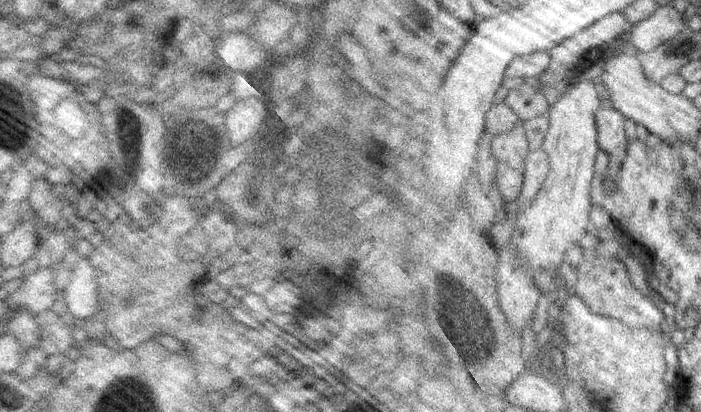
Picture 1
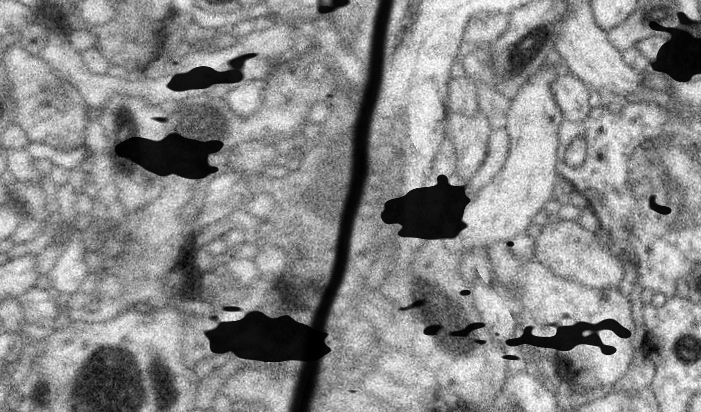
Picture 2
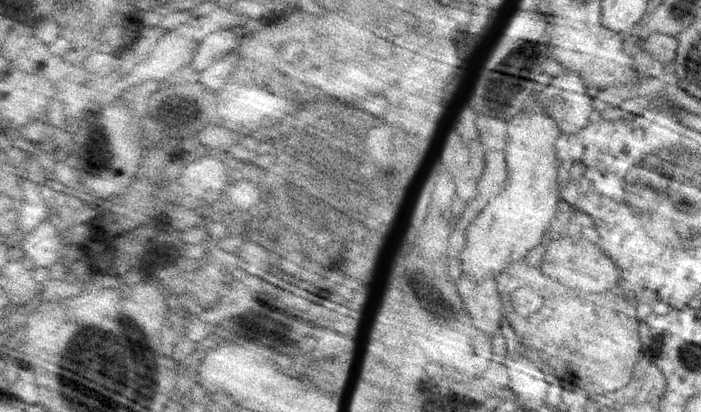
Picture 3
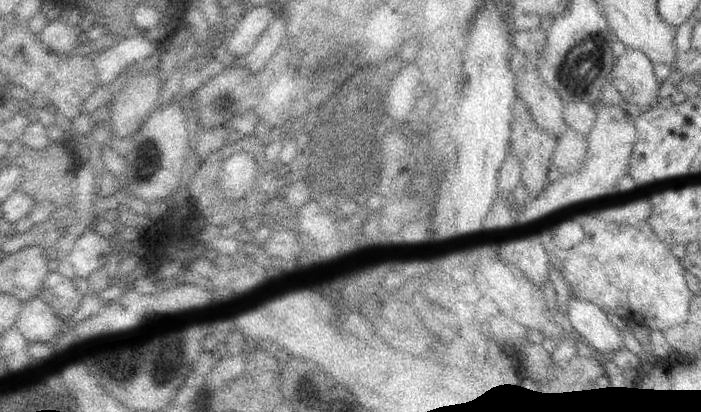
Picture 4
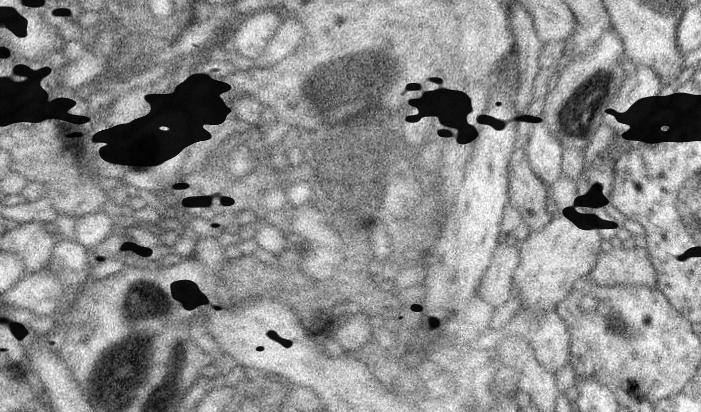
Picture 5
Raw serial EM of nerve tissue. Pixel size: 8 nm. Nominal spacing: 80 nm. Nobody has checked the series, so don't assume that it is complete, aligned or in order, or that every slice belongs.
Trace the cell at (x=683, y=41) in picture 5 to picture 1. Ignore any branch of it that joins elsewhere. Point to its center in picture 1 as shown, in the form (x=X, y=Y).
(x=667, y=22)

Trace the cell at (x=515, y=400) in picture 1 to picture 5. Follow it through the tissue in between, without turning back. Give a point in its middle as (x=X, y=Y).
(x=594, y=400)

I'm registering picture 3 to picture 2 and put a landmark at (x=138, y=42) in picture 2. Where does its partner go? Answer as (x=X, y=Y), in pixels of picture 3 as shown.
(x=111, y=27)

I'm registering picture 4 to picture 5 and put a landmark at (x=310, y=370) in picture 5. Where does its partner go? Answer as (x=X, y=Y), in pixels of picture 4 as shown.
(x=309, y=334)

